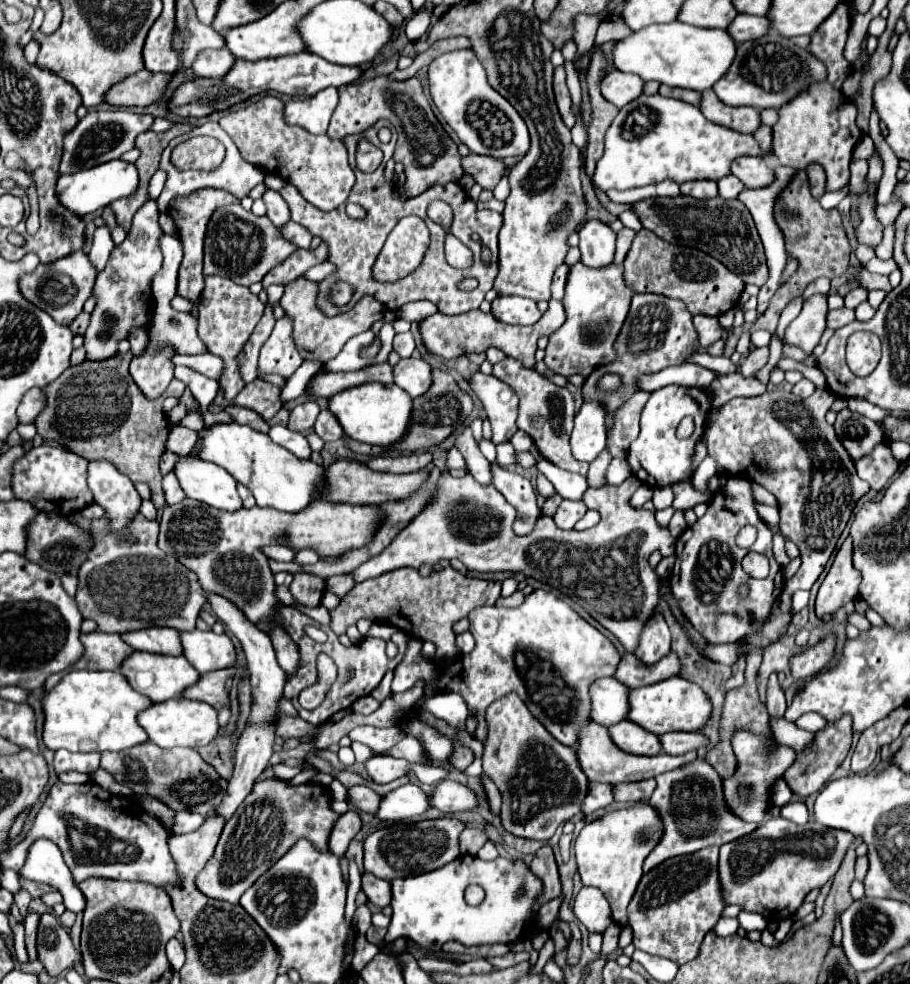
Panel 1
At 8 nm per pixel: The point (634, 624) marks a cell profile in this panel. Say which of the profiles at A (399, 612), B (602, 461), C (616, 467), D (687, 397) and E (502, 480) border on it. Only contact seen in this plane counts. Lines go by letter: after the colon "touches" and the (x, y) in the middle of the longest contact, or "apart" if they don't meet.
A: touches (389, 571)
B: touches (596, 487)
C: touches (621, 482)
D: touches (637, 478)
E: touches (506, 500)

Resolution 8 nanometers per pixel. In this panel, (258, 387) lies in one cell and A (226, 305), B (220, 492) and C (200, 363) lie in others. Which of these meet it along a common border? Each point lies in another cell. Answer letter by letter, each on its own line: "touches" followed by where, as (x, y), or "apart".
A: touches (238, 393)
B: apart
C: apart

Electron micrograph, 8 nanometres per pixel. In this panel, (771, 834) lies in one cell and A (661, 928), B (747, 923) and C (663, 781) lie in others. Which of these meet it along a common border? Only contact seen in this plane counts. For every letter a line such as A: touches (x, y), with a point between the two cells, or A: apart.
A: touches (718, 877)
B: touches (757, 913)
C: touches (739, 838)

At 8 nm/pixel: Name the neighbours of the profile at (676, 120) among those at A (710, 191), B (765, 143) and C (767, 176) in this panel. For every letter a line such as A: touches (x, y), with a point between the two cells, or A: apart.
A: touches (700, 179)
B: touches (757, 144)
C: touches (741, 156)

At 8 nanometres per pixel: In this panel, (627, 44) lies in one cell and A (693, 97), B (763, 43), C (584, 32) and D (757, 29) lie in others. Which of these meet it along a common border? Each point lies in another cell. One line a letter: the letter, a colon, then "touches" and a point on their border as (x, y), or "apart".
A: touches (688, 88)
B: touches (729, 67)
C: apart
D: touches (731, 35)

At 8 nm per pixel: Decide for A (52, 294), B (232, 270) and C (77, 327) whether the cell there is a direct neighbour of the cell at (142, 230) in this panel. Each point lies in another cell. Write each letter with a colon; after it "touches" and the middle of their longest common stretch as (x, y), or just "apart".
A: touches (93, 284)
B: apart
C: touches (88, 324)

